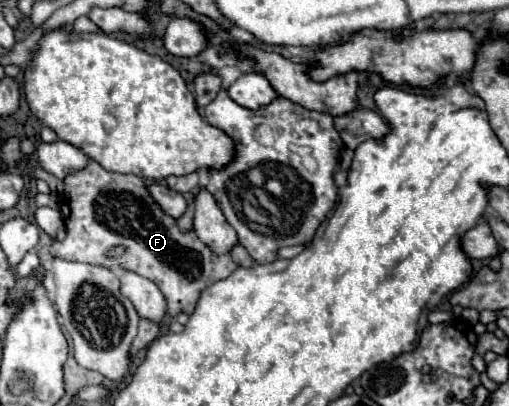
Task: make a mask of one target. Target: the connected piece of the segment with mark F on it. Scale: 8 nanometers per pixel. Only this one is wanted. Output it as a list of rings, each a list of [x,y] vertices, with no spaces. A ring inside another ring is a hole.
[[[89,160],[83,170],[65,176],[59,204],[67,234],[63,240],[53,240],[49,248],[51,256],[97,264],[111,270],[125,268],[137,272],[159,286],[171,316],[177,316],[179,312],[191,314],[199,294],[209,284],[231,276],[237,268],[229,254],[217,256],[193,230],[183,234],[175,218],[167,214],[163,218],[161,206],[151,198],[147,182],[141,176],[107,172],[97,162]],[[115,246],[123,248],[121,256],[109,256],[109,250]]]

